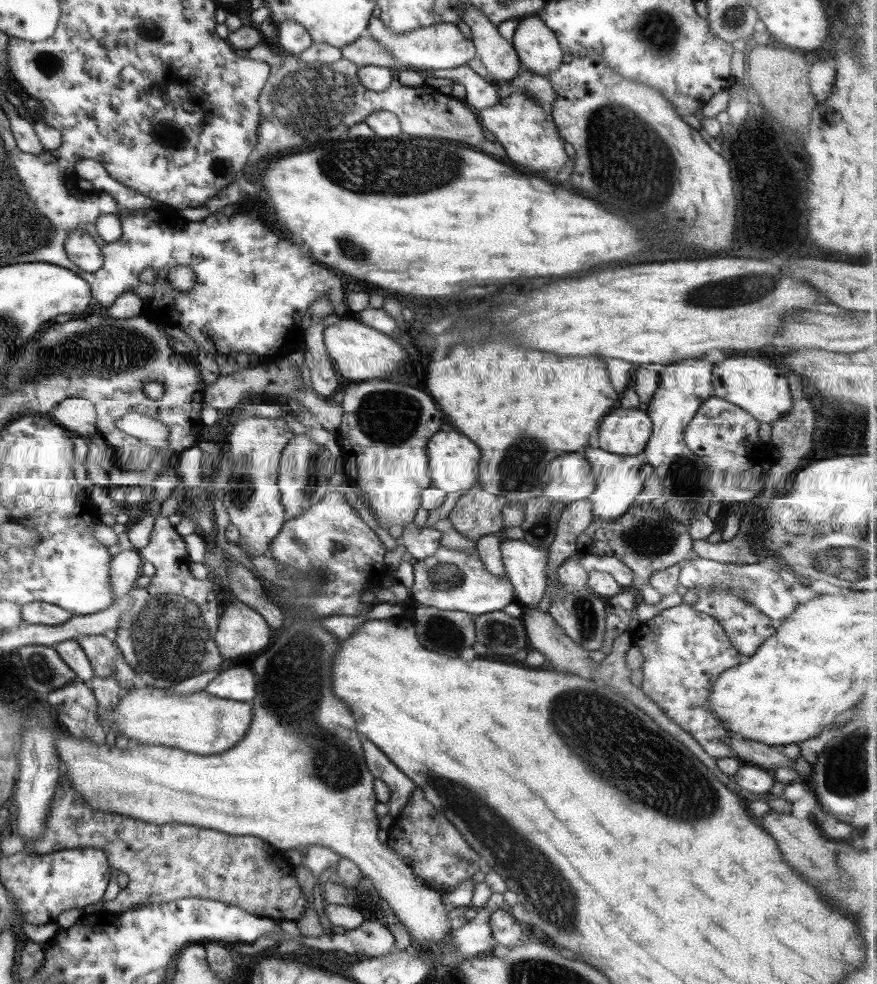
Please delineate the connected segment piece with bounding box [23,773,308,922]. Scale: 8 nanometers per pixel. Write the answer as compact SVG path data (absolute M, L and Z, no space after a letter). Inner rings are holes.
M64 773L59 776L54 796L51 798L43 831L37 837L26 839L23 843L24 850L36 855L75 848L104 851L109 865L124 872L129 878L128 885L121 889L116 898L102 902L98 906L112 914L126 912L144 903L165 903L188 897L224 901L226 904L243 908L253 915L273 919L276 922L296 921L308 907L304 891L296 881L294 865L287 859L285 853L265 840L255 836L229 835L189 824L152 824L136 817L96 810L86 802L84 795L73 787Z

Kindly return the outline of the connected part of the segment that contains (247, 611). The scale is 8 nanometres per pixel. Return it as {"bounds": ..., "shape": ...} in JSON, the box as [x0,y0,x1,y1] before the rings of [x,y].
{"bounds":[215,597,275,663],"shape":[[[228,597],[221,606],[219,628],[215,641],[228,661],[235,663],[246,654],[264,651],[274,639],[275,629],[253,608],[236,597]]]}

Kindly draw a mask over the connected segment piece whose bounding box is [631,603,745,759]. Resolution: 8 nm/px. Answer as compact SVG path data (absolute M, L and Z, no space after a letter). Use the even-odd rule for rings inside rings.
M682 603L662 610L652 620L640 623L631 635L633 645L640 648L645 656L641 666L644 677L640 690L648 701L656 703L710 756L715 759L736 758L732 748L723 741L725 736L734 733L715 715L709 696L718 677L745 658L732 646L727 632L716 618Z

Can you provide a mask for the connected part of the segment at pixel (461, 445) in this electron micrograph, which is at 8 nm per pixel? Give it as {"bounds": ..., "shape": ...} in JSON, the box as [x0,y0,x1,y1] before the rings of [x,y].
{"bounds":[426,430,480,493],"shape":[[[437,430],[426,443],[429,477],[432,486],[446,493],[466,491],[477,482],[480,449],[464,434]]]}

